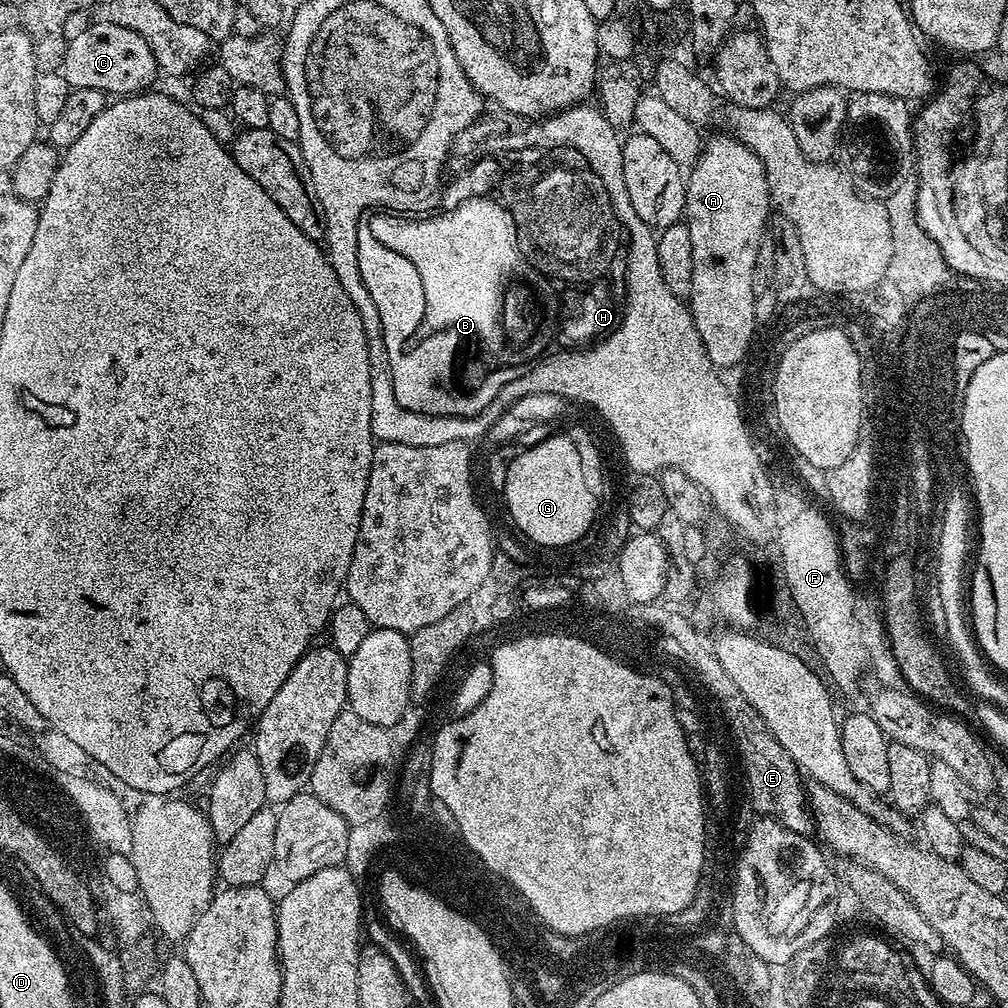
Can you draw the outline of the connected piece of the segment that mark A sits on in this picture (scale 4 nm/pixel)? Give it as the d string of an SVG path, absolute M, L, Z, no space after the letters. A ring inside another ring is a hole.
M716 134L703 145L699 160L691 165L686 176L684 190L684 215L690 230L690 246L694 246L694 282L690 307L694 326L706 346L710 362L733 364L745 353L752 333L752 291L754 270L760 249L760 240L769 227L768 208L773 207L772 195L766 182L766 170L762 162L731 134Z

